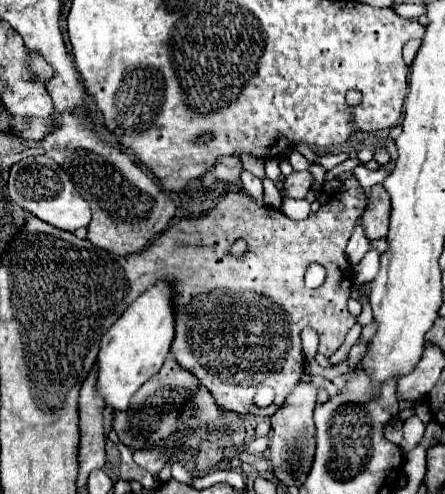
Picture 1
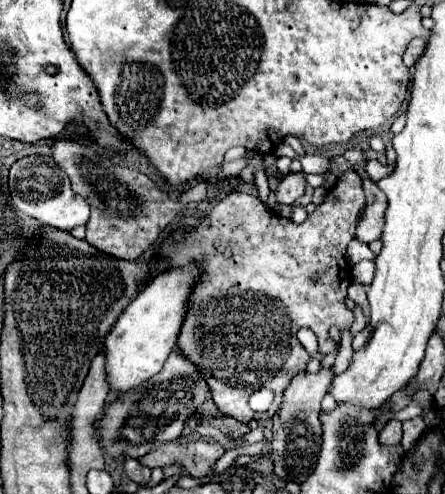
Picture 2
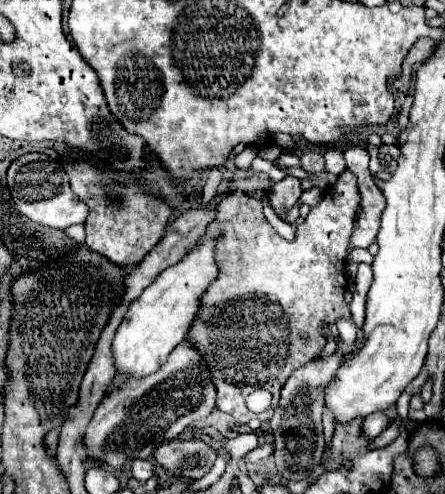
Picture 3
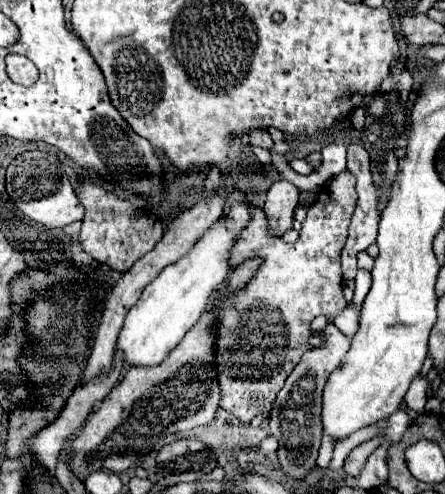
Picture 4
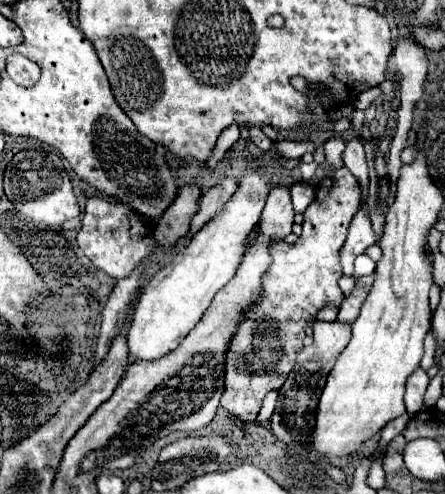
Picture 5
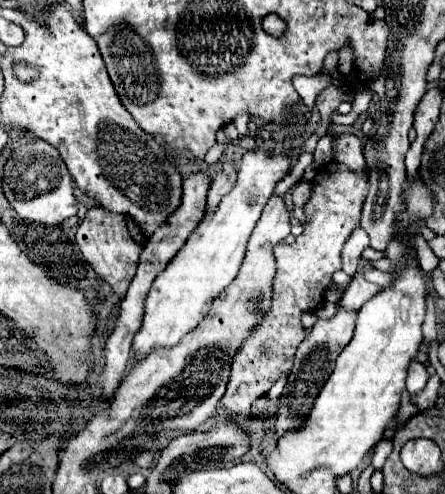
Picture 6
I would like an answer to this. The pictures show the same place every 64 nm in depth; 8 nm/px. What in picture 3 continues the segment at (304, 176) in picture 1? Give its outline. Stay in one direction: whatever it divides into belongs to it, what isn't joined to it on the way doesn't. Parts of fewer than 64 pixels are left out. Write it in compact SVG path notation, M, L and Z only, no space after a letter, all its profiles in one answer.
M286 176L284 180L276 182L270 188L270 204L276 210L276 214L284 214L288 208L292 208L300 196L302 196L302 184L294 176Z

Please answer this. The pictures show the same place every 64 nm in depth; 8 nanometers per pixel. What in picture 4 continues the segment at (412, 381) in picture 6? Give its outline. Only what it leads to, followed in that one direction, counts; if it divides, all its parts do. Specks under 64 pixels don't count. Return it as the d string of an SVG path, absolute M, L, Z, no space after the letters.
M416 378L416 380L410 384L404 400L406 400L408 408L418 410L418 412L424 412L424 404L426 404L426 380Z

